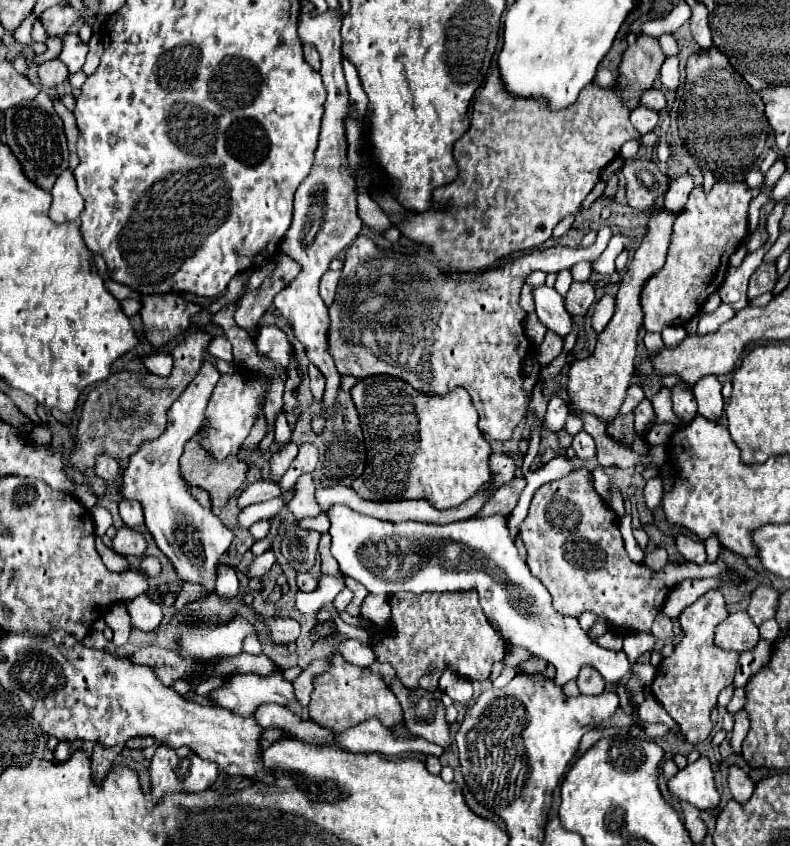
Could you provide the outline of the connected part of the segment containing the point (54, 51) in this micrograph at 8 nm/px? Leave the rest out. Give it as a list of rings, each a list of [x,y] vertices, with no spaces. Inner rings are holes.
[[[47,38],[47,52],[41,54],[41,56],[35,56],[35,60],[41,64],[45,60],[51,60],[51,58],[57,58],[59,52],[63,48],[63,40],[61,38]]]

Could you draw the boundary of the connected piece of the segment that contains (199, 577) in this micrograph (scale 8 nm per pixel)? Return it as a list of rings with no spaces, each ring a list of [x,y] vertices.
[[[203,364],[197,378],[187,386],[183,396],[169,408],[169,422],[165,432],[145,442],[137,454],[131,456],[129,466],[123,472],[119,486],[125,498],[139,500],[145,510],[145,526],[151,532],[157,548],[169,558],[181,582],[203,584],[209,592],[215,592],[215,566],[219,556],[231,546],[235,532],[221,524],[221,520],[207,508],[201,508],[185,488],[185,480],[179,472],[179,458],[183,446],[199,432],[203,422],[203,410],[209,402],[211,390],[219,380],[219,372],[211,364]]]

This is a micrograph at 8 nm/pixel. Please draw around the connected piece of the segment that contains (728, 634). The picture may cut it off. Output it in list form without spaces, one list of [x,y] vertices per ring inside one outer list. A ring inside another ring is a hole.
[[[733,612],[715,628],[715,644],[723,650],[749,652],[759,644],[759,630],[747,612]]]

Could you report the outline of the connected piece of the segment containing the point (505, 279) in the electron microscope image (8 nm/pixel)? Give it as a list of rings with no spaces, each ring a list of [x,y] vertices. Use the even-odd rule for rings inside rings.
[[[610,227],[597,232],[594,244],[588,248],[571,249],[555,246],[543,250],[533,249],[511,258],[497,270],[489,270],[475,282],[453,284],[443,276],[443,268],[417,256],[381,250],[373,240],[359,236],[355,244],[347,248],[343,270],[343,286],[339,286],[333,304],[329,306],[329,330],[327,344],[335,360],[339,374],[351,374],[357,380],[373,374],[397,376],[417,390],[431,394],[445,394],[451,386],[463,386],[479,414],[479,430],[495,440],[509,440],[515,426],[527,416],[527,398],[521,388],[521,364],[531,350],[523,332],[525,310],[519,306],[519,290],[529,272],[541,270],[558,273],[571,269],[577,262],[593,263],[605,250],[613,236]]]

